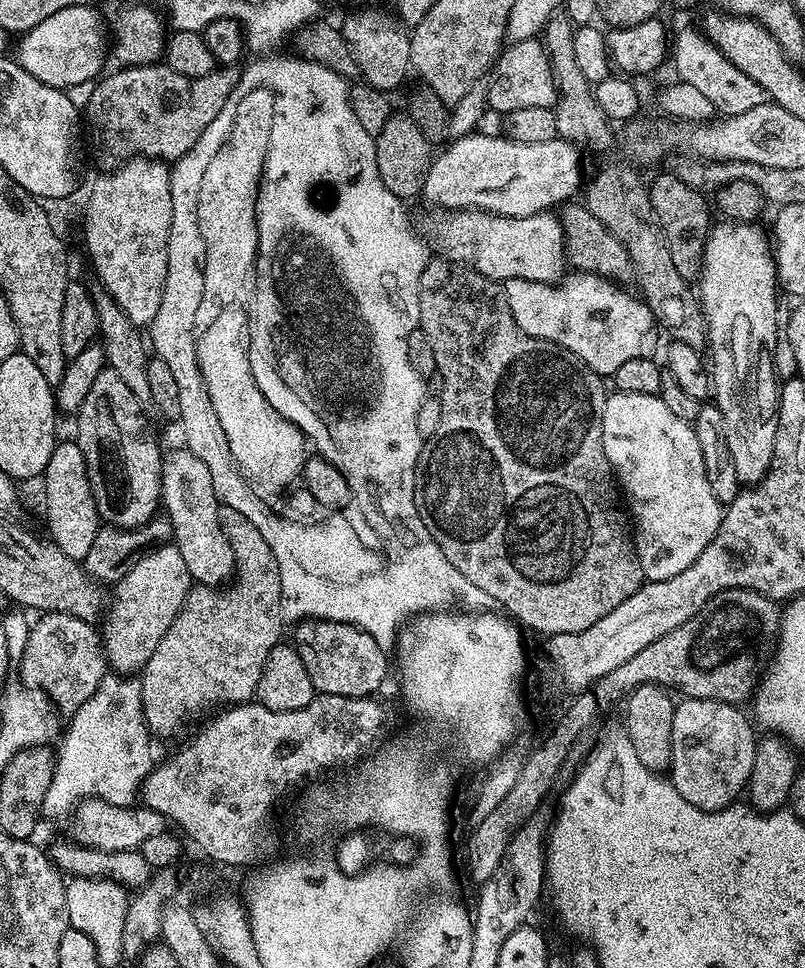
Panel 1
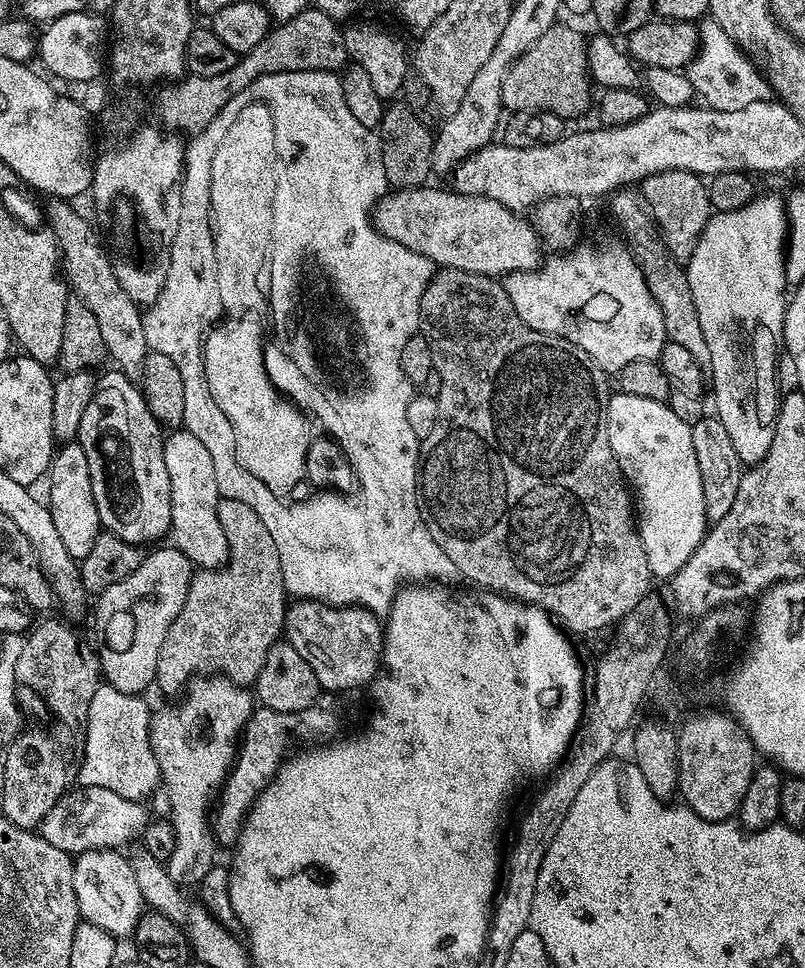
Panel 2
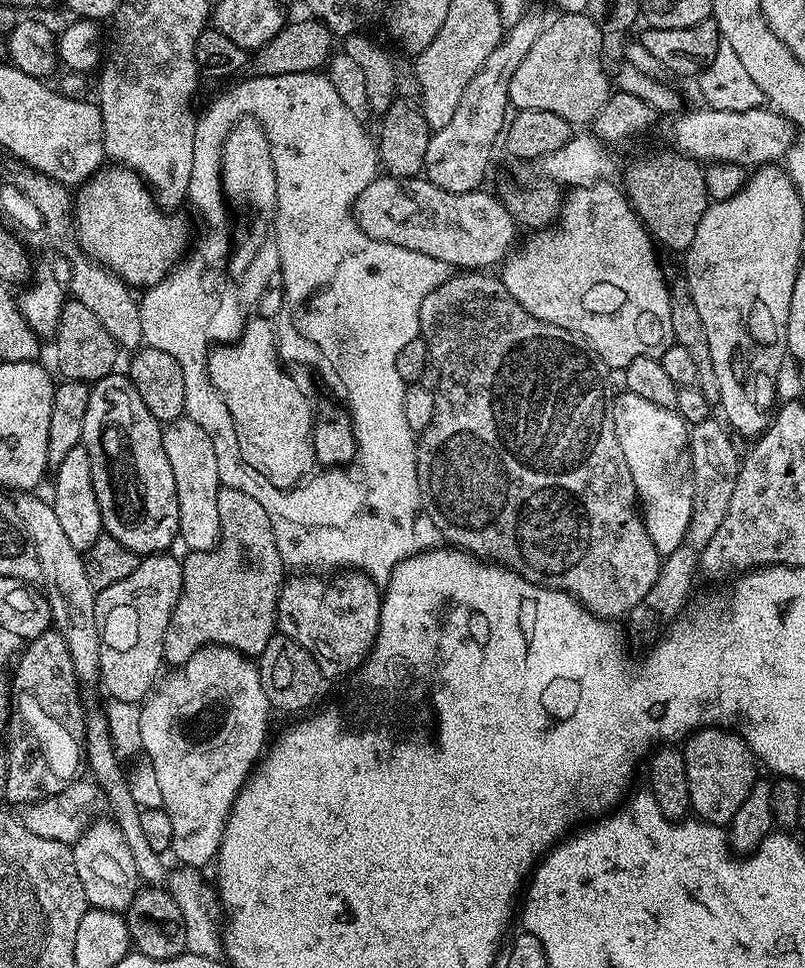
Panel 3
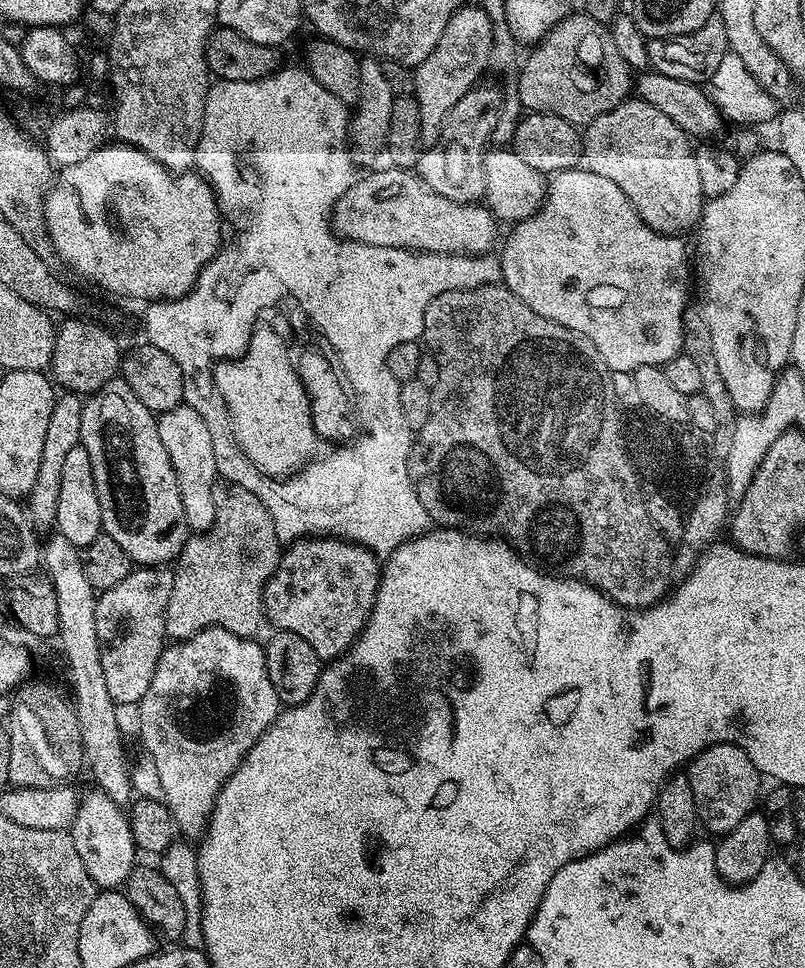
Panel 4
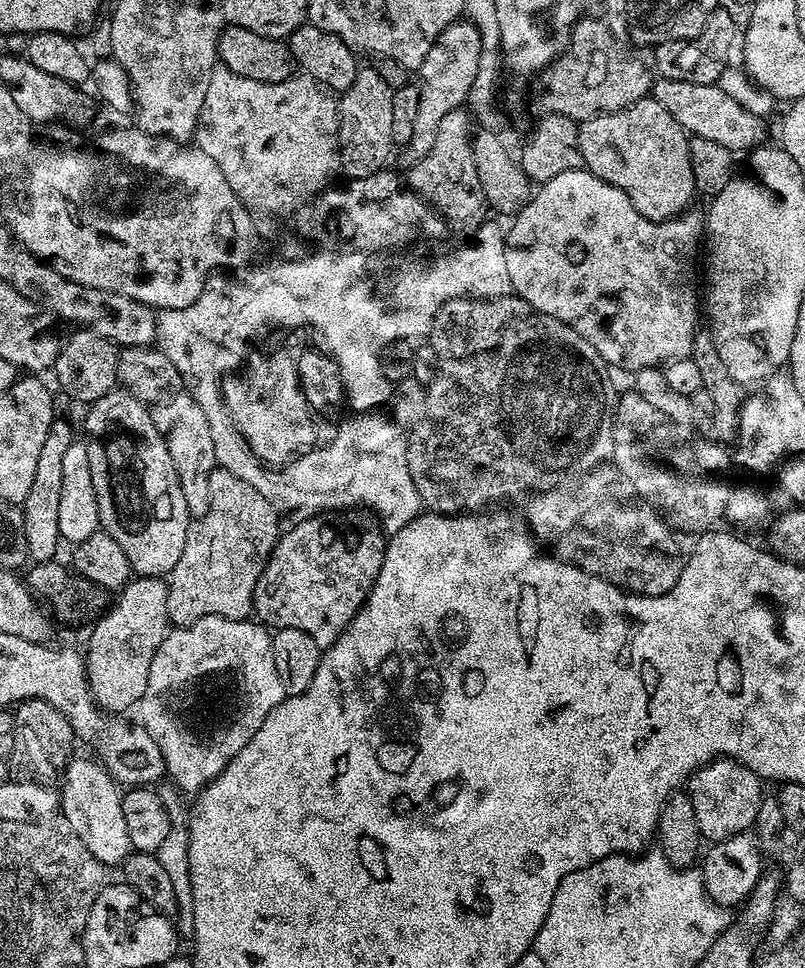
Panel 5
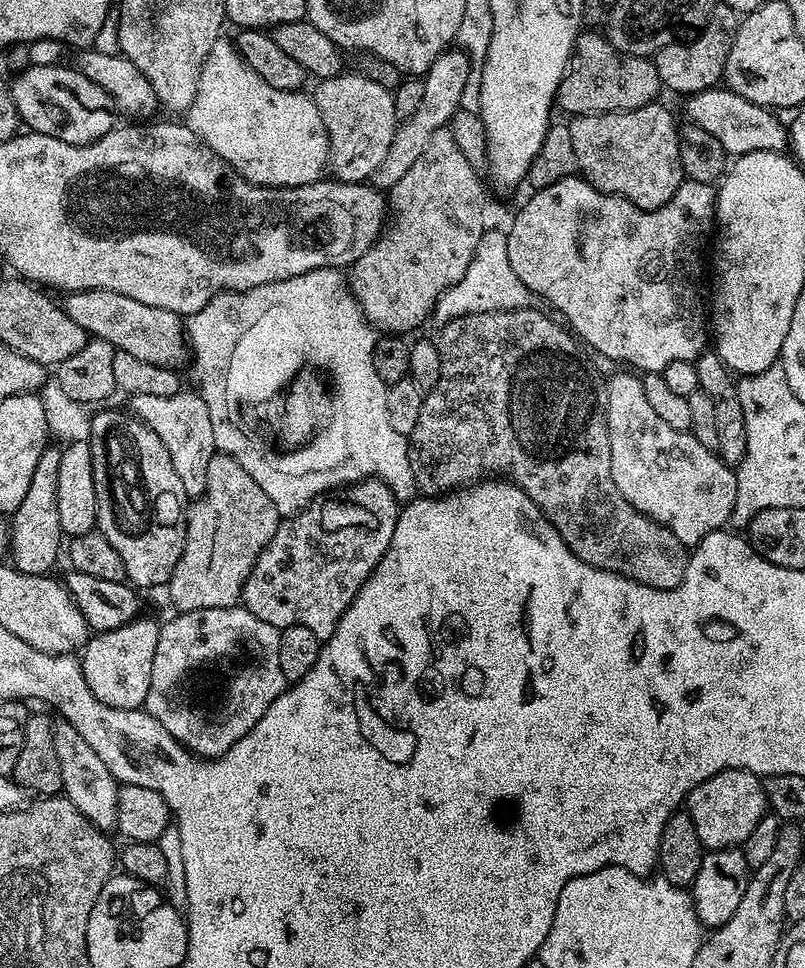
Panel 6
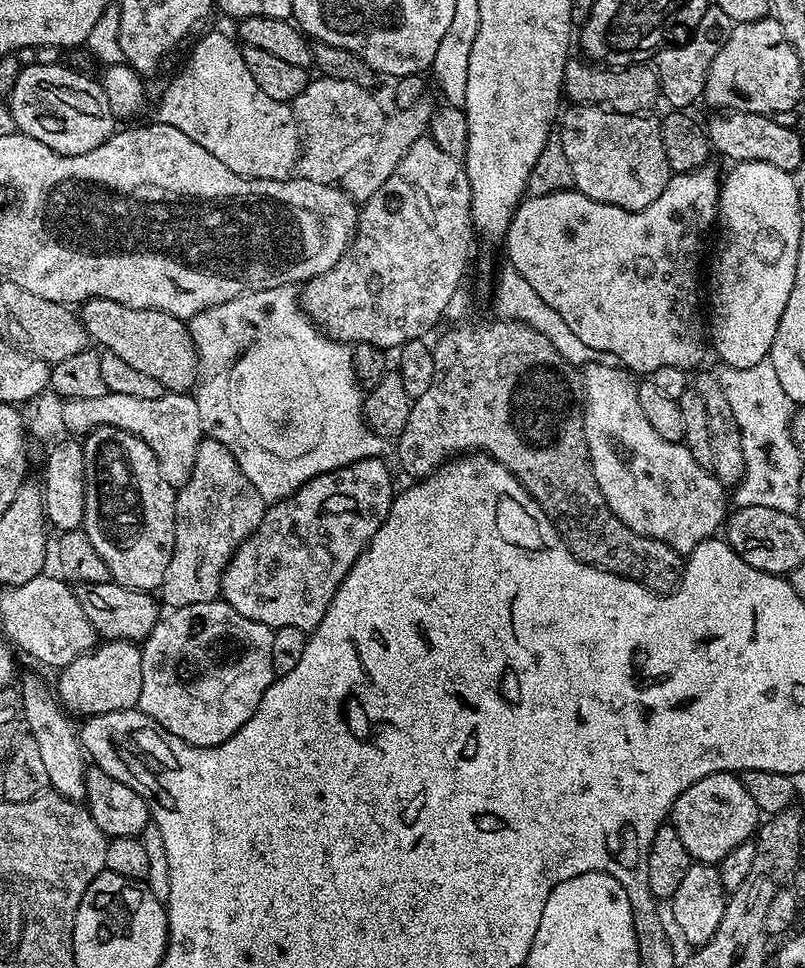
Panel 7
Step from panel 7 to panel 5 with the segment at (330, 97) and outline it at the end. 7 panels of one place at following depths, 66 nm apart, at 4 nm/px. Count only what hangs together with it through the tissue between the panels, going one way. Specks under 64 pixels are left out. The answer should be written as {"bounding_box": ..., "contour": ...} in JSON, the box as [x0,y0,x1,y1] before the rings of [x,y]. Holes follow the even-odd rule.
{"bounding_box":[339,67,394,180],"contour":[[[361,67],[354,82],[345,92],[339,93],[340,109],[340,166],[348,180],[361,180],[370,174],[381,171],[394,149],[392,131],[394,130],[394,106],[388,108],[388,94],[383,84],[376,84],[379,76],[375,67]]]}

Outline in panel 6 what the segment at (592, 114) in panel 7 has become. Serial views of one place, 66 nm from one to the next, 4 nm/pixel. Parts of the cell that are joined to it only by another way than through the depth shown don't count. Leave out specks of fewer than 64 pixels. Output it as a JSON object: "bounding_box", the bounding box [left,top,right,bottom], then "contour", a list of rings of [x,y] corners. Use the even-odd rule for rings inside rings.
{"bounding_box":[567,102,686,212],"contour":[[[660,102],[647,104],[645,108],[637,112],[595,112],[589,116],[572,116],[567,121],[570,130],[570,138],[574,141],[574,158],[579,175],[597,188],[599,192],[605,192],[611,196],[621,196],[623,200],[641,208],[644,212],[653,212],[670,198],[678,190],[678,186],[684,183],[686,177],[682,170],[682,162],[678,154],[678,120],[675,120]]]}

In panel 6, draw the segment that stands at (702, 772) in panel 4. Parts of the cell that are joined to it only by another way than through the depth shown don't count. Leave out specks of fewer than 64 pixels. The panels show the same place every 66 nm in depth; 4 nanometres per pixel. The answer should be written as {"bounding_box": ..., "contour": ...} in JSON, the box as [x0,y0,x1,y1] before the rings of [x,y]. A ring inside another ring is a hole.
{"bounding_box":[686,768,769,850],"contour":[[[727,768],[725,772],[714,774],[696,785],[688,793],[686,801],[686,810],[690,814],[694,830],[698,830],[700,843],[708,850],[743,845],[754,826],[758,826],[758,822],[766,815],[768,807],[769,799],[761,777],[737,768]]]}

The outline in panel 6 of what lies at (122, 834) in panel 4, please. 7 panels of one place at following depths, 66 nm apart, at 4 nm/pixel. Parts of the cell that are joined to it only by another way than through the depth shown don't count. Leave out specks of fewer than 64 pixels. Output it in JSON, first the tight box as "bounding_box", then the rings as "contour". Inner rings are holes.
{"bounding_box":[51,720,119,829],"contour":[[[65,720],[58,722],[52,730],[51,737],[54,742],[55,757],[58,758],[59,772],[62,774],[63,793],[71,804],[97,828],[113,829],[117,818],[119,781],[110,774],[102,758],[87,745],[85,738],[72,724]]]}

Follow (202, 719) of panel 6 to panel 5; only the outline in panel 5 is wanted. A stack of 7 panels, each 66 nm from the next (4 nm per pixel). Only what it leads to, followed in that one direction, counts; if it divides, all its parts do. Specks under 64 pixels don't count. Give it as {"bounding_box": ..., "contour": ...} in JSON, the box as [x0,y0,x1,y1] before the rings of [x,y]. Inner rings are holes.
{"bounding_box":[134,616,285,794],"contour":[[[203,616],[185,628],[173,627],[165,636],[154,662],[150,662],[150,678],[146,682],[146,694],[134,709],[139,727],[144,728],[164,755],[167,775],[184,792],[198,794],[232,761],[258,734],[258,726],[266,722],[266,714],[274,710],[285,698],[282,678],[274,670],[271,643],[265,642],[266,632],[259,623],[247,620],[231,620],[221,616]]]}

